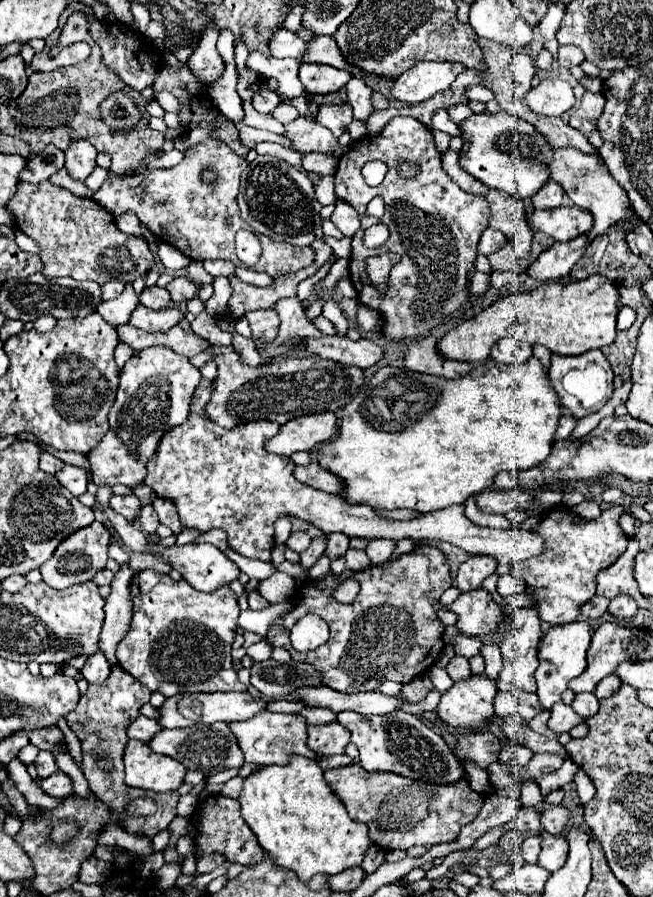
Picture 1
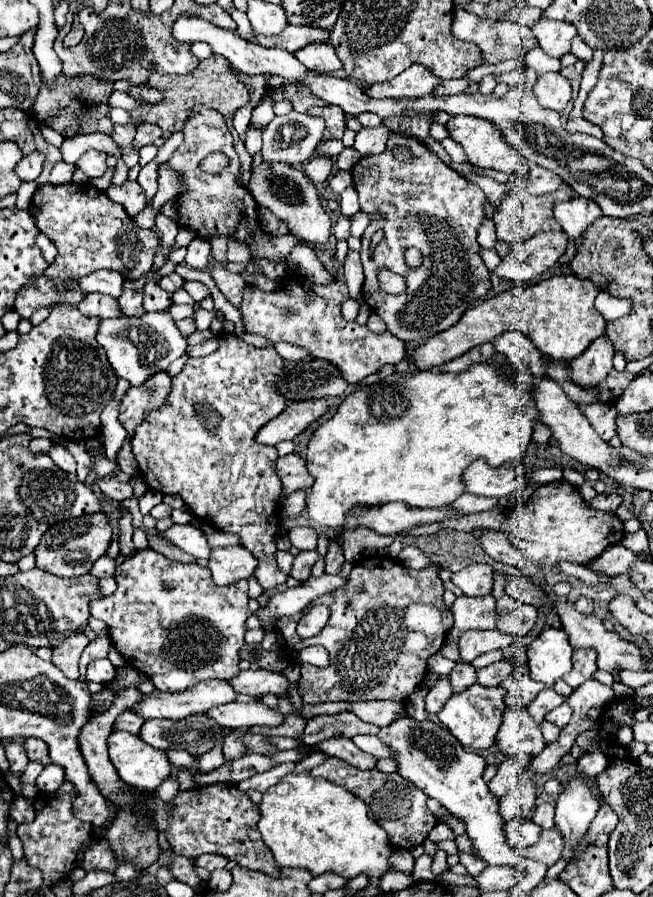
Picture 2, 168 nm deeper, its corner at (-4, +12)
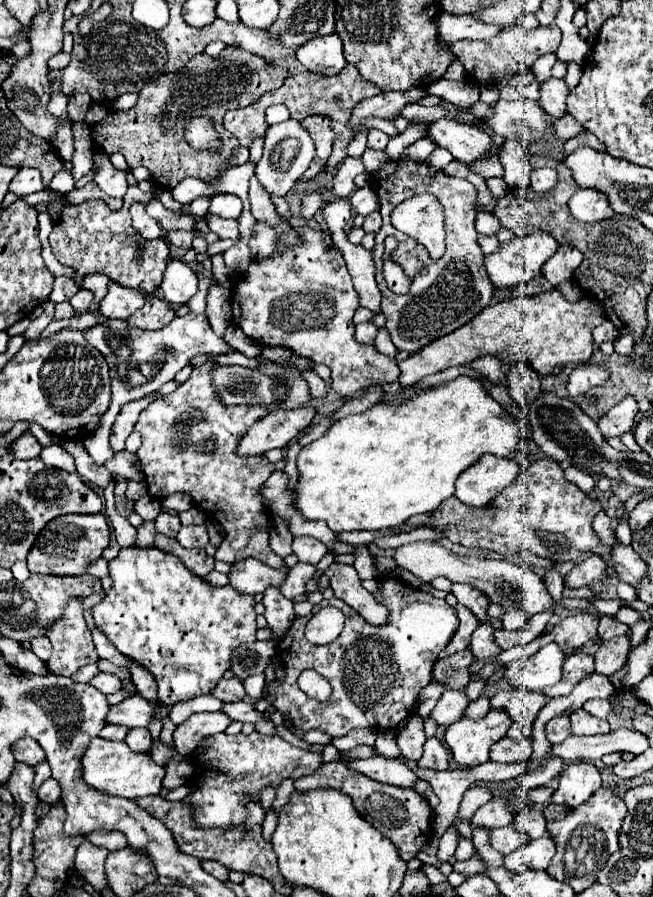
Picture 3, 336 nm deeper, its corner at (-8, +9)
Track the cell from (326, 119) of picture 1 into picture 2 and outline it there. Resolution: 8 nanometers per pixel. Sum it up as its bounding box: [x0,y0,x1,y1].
[308,105,346,139]

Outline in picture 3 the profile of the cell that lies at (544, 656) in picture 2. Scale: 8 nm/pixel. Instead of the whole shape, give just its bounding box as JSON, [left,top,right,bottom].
[504,644,564,692]

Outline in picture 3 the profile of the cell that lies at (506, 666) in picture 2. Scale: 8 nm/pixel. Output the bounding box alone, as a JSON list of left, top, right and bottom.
[464,696,490,720]

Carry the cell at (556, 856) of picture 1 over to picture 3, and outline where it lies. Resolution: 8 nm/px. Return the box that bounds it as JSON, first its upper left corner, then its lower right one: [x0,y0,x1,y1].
[504,836,556,872]

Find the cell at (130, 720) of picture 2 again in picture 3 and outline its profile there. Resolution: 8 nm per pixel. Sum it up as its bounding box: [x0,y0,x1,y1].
[98,724,128,740]

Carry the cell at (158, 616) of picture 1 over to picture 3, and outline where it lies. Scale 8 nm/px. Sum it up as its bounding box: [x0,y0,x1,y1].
[92,548,256,706]

